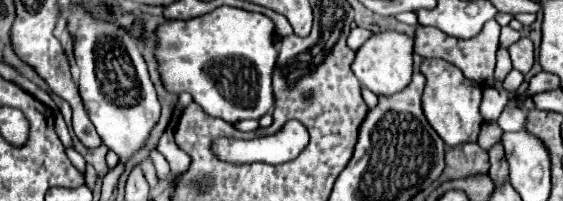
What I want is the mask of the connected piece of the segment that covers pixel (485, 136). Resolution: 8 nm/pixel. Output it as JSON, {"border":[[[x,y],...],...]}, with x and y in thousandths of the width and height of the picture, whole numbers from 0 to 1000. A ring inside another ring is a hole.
{"border":[[[870,607],[870,617],[860,617],[860,637],[853,637],[853,677],[849,677],[849,716],[867,746],[877,706],[885,706],[892,677],[892,647],[885,637],[881,607]]]}

